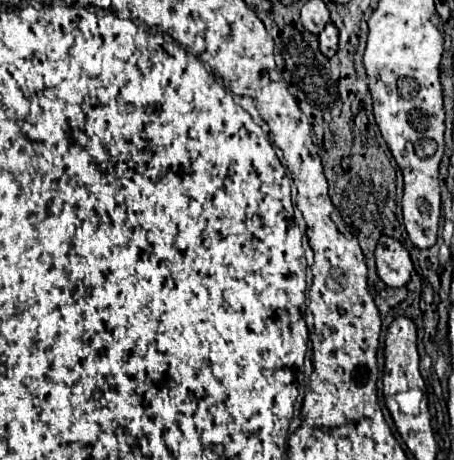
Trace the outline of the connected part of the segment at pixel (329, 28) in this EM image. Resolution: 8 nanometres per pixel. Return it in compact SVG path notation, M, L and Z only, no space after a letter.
M327 23L325 29L319 33L319 49L325 57L333 57L337 53L337 43L339 43L339 31L333 23Z

